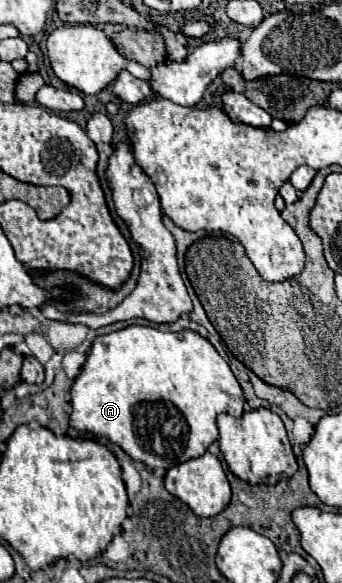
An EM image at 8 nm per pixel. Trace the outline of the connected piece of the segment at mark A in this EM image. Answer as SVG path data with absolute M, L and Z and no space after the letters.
M130 325L126 329L96 337L84 369L74 379L70 393L70 427L108 437L132 459L142 461L150 469L170 469L172 465L204 455L208 445L218 439L216 417L220 413L240 417L246 403L242 387L236 381L232 369L208 339L196 331L174 333L144 325Z

